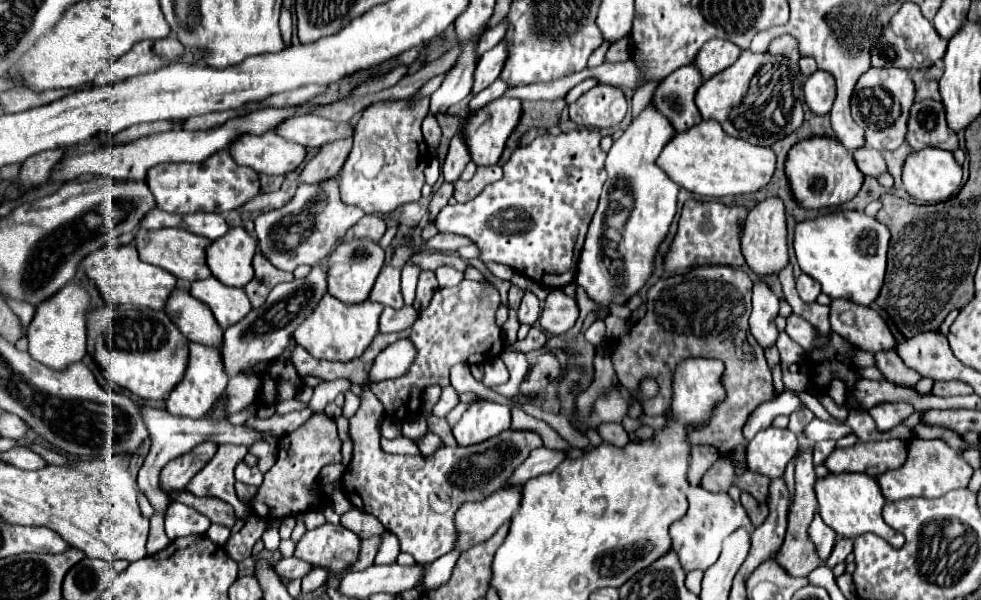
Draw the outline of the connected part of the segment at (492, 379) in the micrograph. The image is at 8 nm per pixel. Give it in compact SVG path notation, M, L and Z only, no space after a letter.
M493 359L485 363L483 383L507 383L507 381L509 381L509 373L501 359Z

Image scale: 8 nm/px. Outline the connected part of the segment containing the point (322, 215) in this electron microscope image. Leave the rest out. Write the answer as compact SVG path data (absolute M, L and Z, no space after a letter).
M339 177L323 183L301 183L285 207L261 213L255 219L259 249L275 267L283 271L293 271L297 265L315 265L333 251L347 229L363 215L361 207L345 205L339 199Z

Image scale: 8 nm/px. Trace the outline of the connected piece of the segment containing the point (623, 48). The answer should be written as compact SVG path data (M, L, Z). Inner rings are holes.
M624 38L617 43L610 46L606 53L606 61L608 63L615 63L625 61L629 56L630 43L628 38Z

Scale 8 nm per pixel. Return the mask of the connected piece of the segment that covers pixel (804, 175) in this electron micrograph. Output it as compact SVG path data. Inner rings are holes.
M813 137L813 139L797 143L789 151L785 171L787 171L793 197L799 201L803 209L821 209L821 207L841 205L845 201L851 201L863 185L863 173L855 165L853 155L837 139L829 139L829 137ZM819 179L823 181L821 189L815 185Z

